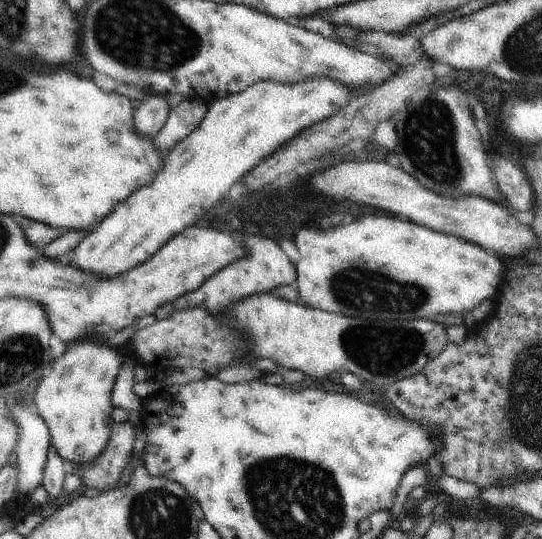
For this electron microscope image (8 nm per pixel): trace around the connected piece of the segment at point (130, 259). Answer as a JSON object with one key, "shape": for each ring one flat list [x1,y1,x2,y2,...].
{"shape":[[321,77,307,79,299,85,257,81,239,95,215,101,197,131,165,157,165,169,159,177,149,187,135,191,125,203,119,203,117,209,103,219,99,229,75,247,69,261,71,267,93,273,99,279,113,279,141,265,173,235,195,225,231,185,257,167,261,159,269,157,299,131,335,115,357,95,341,83]]}

